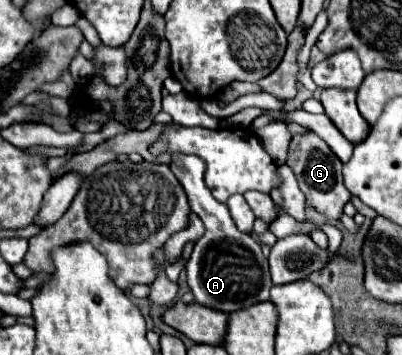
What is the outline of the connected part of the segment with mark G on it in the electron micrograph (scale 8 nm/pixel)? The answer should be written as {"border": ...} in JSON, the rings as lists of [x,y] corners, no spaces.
{"border":[[[309,131],[305,135],[293,135],[293,141],[289,145],[287,165],[295,171],[299,187],[305,193],[305,199],[311,207],[315,207],[327,219],[339,219],[343,215],[345,203],[351,201],[351,193],[343,185],[343,175],[341,175],[343,163],[335,157],[335,153],[327,147],[327,143],[321,137],[317,137],[317,133]]]}

